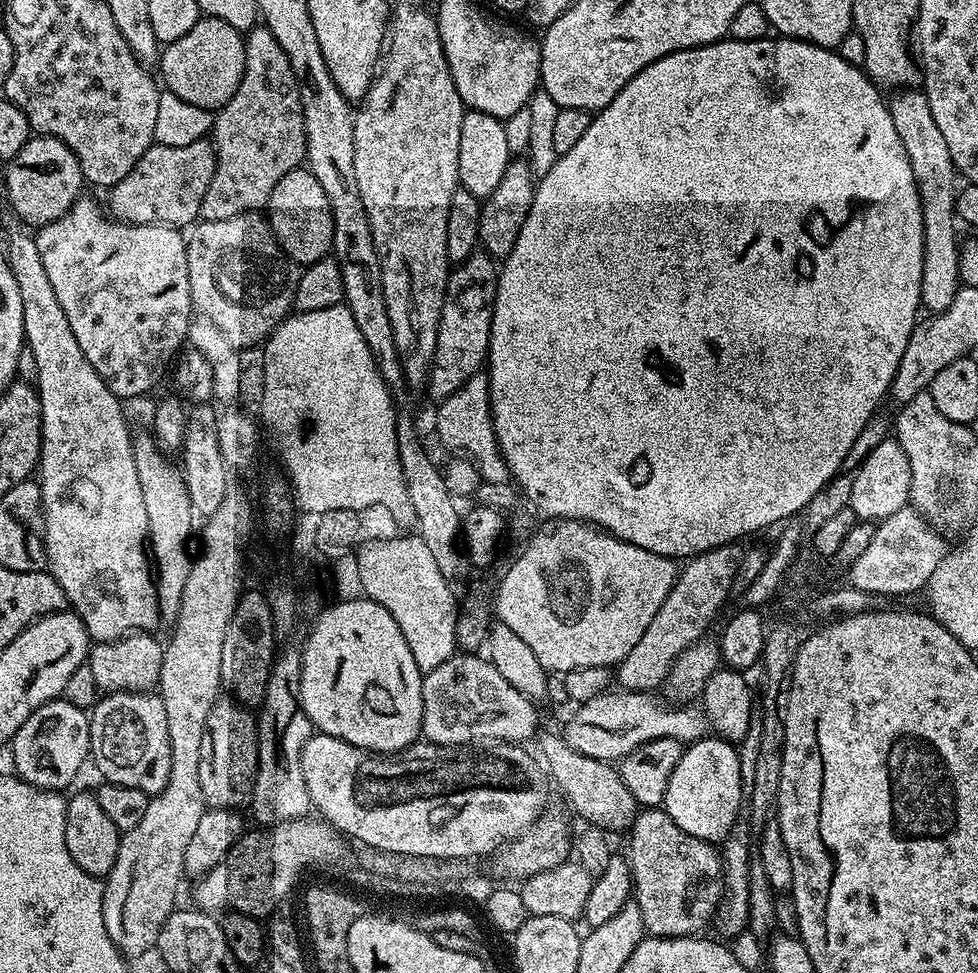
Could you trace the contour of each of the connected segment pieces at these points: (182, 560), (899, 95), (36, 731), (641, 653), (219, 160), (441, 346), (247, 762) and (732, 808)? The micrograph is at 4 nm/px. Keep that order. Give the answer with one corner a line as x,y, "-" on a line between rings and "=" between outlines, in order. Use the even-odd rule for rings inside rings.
145,434
145,436
137,435
132,442
132,453
134,454
134,467
138,469
138,482
142,486
142,499
146,505
146,522
148,523
148,544
150,545
150,556
154,561
154,583
156,585
156,604
160,607
160,619
164,622
175,621
178,610
182,606
182,589
186,586
186,578
189,577
189,572
192,569
193,557
187,556
184,553
184,547
188,544
188,535
192,532
192,520
194,521
194,513
192,510
192,503
190,502
190,494
186,490
186,482
184,481
183,471
180,471
177,467
172,468
172,464
167,455
160,451
160,448
156,445
155,439
151,435
=
905,88
891,93
888,109
894,118
894,130
898,130
898,138
902,138
902,146
906,146
906,158
910,158
910,167
914,169
914,178
918,186
920,201
922,202
922,222
924,223
924,262
922,264
922,294
920,303
929,313
943,312
954,302
956,292
962,287
960,278
960,255
962,241
956,237
956,197
958,193
958,173
954,166
954,158
950,158
950,150
942,130
934,122
934,113
930,110
928,95
923,90
=
63,698
51,700
44,706
36,709
27,718
26,722
22,724
10,742
15,773
21,780
34,785
36,788
48,791
61,791
64,790
64,787
67,789
71,785
74,774
78,771
78,766
89,757
91,751
90,724
89,715
83,709
74,706
=
723,544
720,548
711,548
708,552
697,552
679,569
666,602
650,618
650,626
638,638
638,646
626,654
614,672
614,680
621,689
630,692
648,692
656,690
669,675
672,664
688,647
704,636
708,623
720,612
720,607
728,600
728,591
733,591
736,583
736,566
738,563
736,544
=
257,26
247,33
244,53
246,62
242,82
238,82
238,90
234,90
230,102
226,102
223,108
215,113
215,124
210,131
216,146
216,169
214,178
210,178
210,187
206,189
206,198
202,198
200,220
234,218
263,209
280,179
290,174
290,170
301,167
306,160
300,83
290,66
290,58
286,56
274,34
265,26
=
483,250
470,253
449,271
442,314
438,322
438,342
434,346
434,362
426,385
426,392
436,402
442,402
450,394
457,392
469,378
485,367
497,275
497,261
=
220,696
202,734
201,761
198,764
198,780
202,798
208,808
230,808
240,810
251,801
252,788
257,770
257,719
230,696
=
723,738
694,740
685,747
678,766
674,766
674,774
670,774
670,786
664,795
662,807
678,826
682,826
682,830
686,830
686,834
694,834
694,838
709,842
720,842
740,815
743,792
745,795
746,784
739,774
737,745

